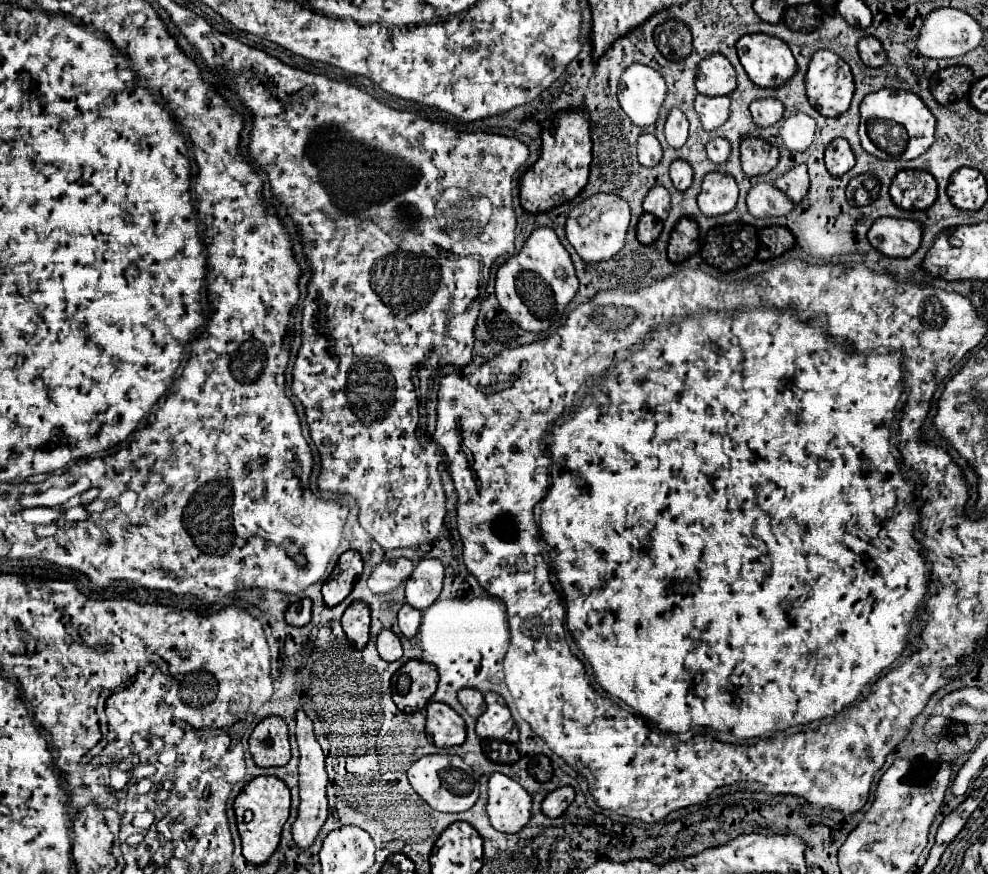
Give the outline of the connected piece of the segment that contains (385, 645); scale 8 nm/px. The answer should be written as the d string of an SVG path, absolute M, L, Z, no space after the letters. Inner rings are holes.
M390 629L380 631L376 645L378 645L378 653L380 653L380 657L384 661L398 661L402 657L400 637L394 631L390 631Z

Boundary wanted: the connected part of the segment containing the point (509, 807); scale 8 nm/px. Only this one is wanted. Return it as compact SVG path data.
M492 773L488 781L488 817L494 829L502 833L518 833L530 821L532 797L514 779Z

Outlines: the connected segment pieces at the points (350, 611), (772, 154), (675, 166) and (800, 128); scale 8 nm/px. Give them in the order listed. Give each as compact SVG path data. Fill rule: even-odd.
M354 601L342 615L342 629L356 649L366 647L370 629L370 609L364 601Z
M746 135L740 141L740 161L742 161L742 171L746 175L760 175L776 167L778 149L770 145L766 139Z
M676 159L672 165L670 165L670 177L672 177L672 183L678 191L686 191L692 183L692 167L684 161L684 159Z
M794 113L780 123L780 137L792 151L806 151L814 139L816 121L806 113Z

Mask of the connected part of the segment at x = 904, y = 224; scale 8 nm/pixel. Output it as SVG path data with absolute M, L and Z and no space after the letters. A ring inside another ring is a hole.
M882 217L868 231L868 241L888 257L910 257L920 247L922 225L910 219Z

